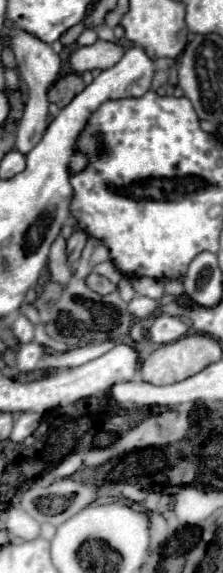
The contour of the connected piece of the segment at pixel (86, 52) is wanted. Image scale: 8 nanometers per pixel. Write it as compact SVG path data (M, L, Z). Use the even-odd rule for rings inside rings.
M99 39L97 43L93 43L89 47L79 47L79 49L71 51L69 65L77 73L93 71L93 69L109 69L123 57L123 53L125 51L121 45Z

